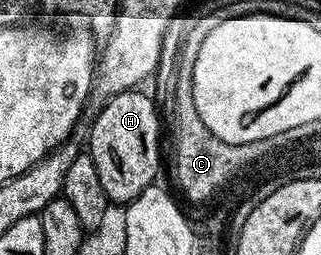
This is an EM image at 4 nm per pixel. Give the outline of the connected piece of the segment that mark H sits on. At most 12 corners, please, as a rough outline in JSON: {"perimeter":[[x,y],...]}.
{"perimeter":[[150,94],[106,100],[89,153],[112,204],[156,182],[161,116]]}

